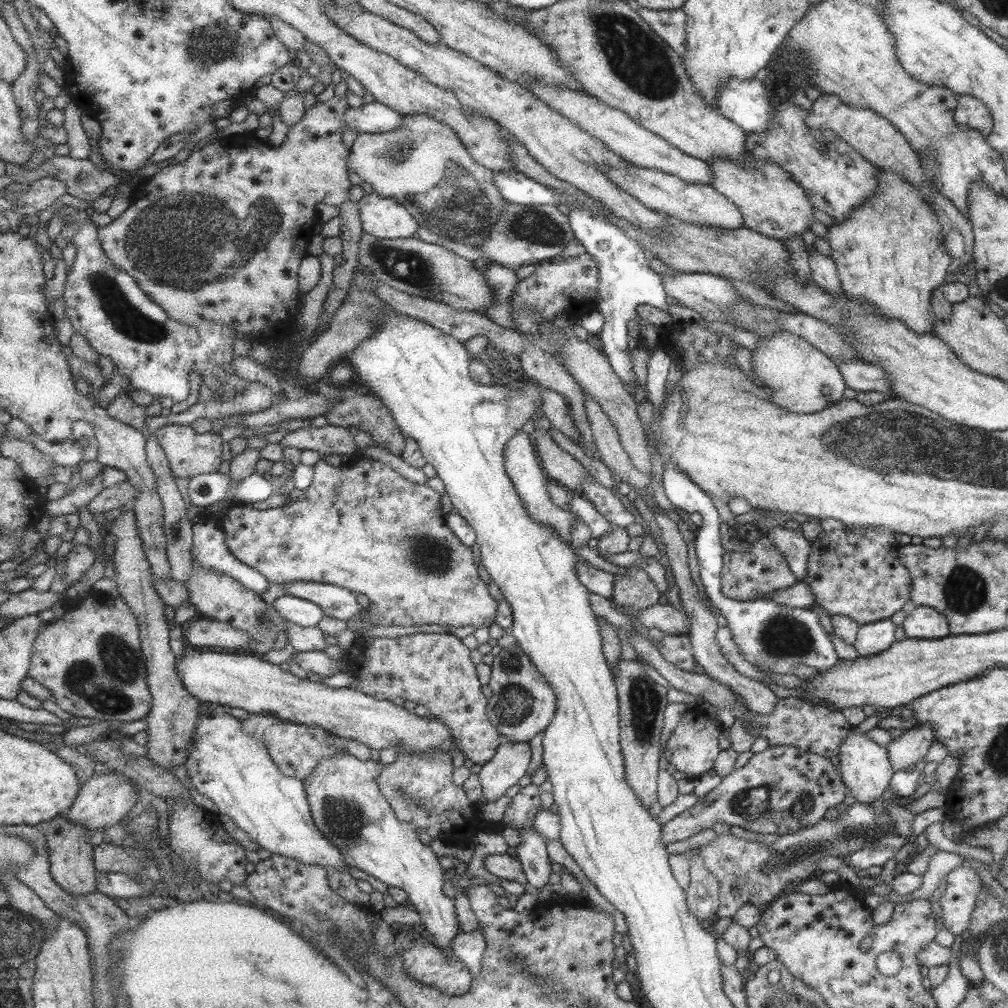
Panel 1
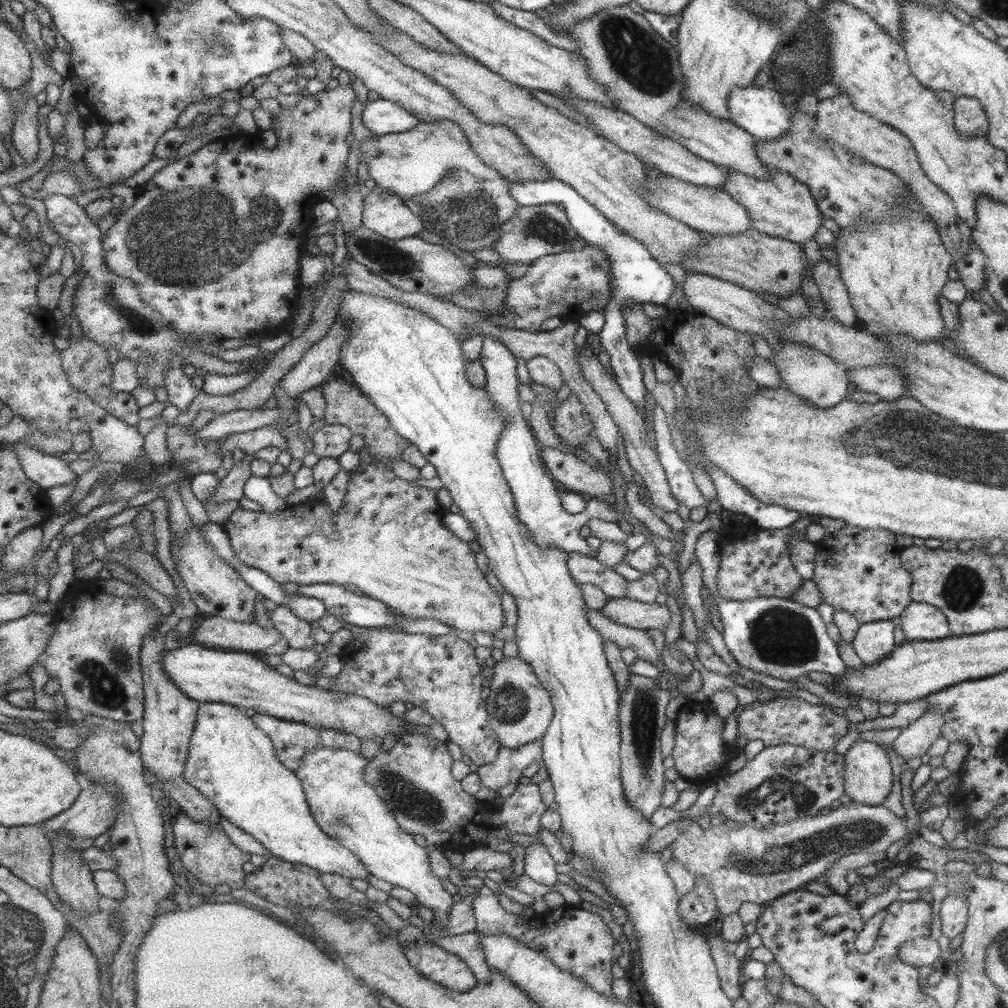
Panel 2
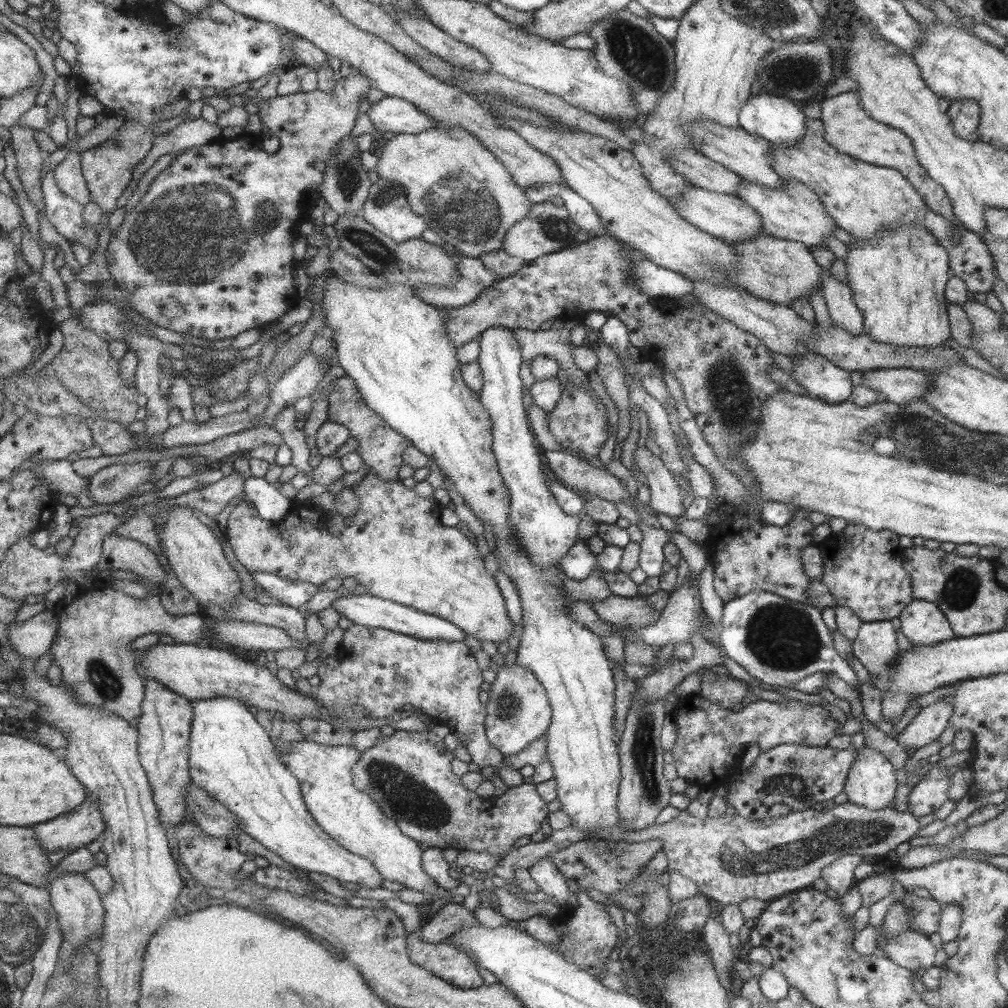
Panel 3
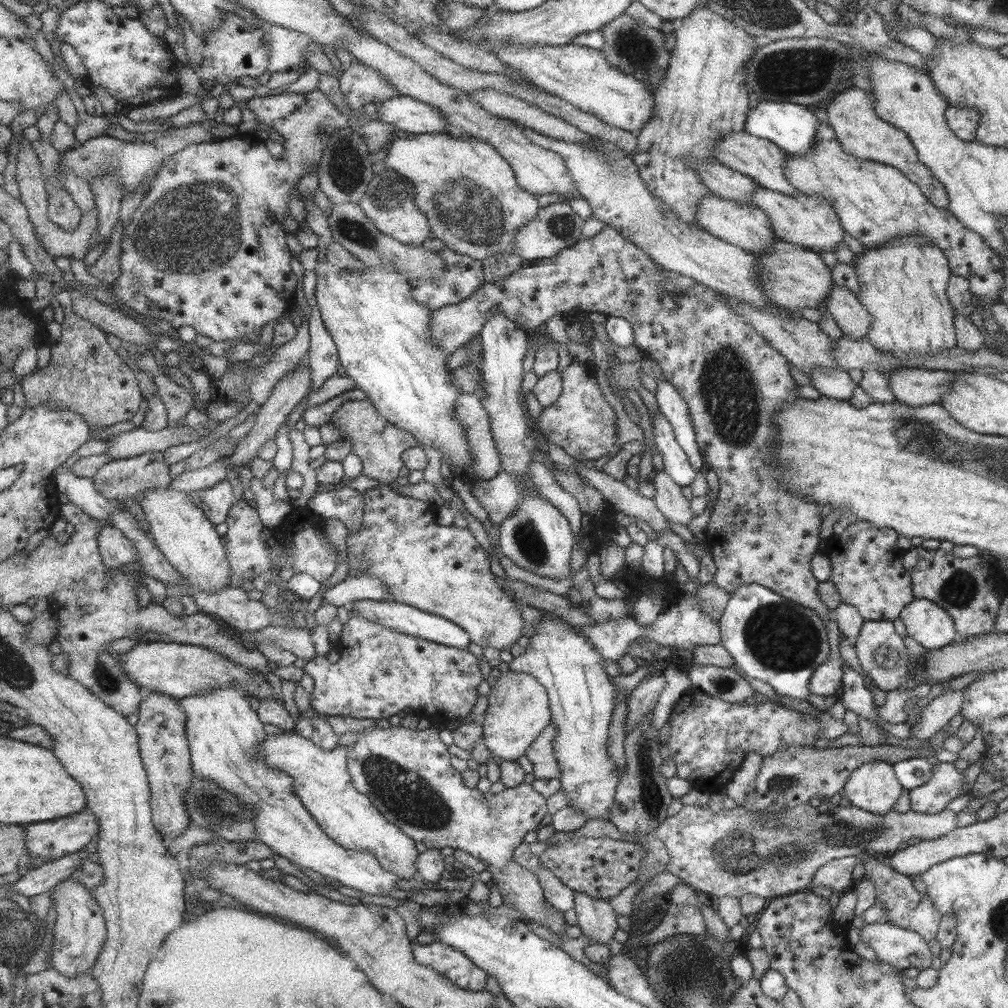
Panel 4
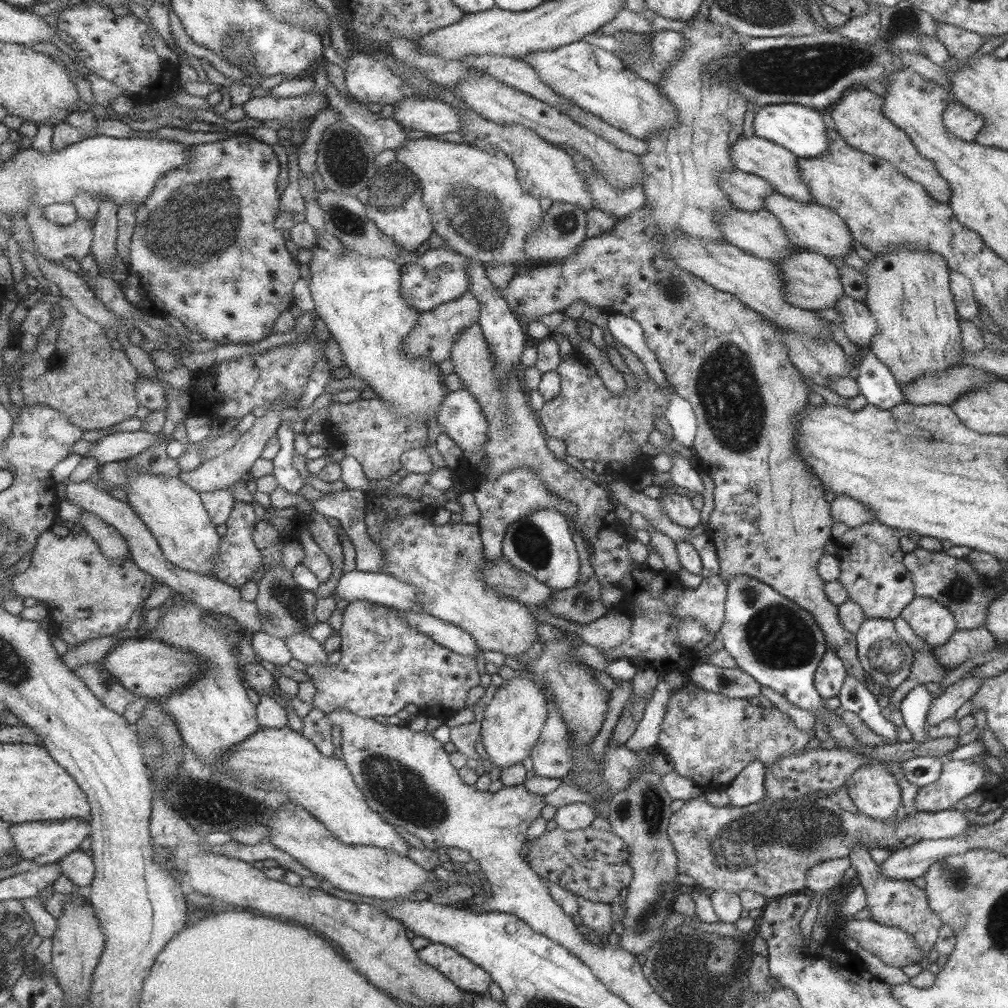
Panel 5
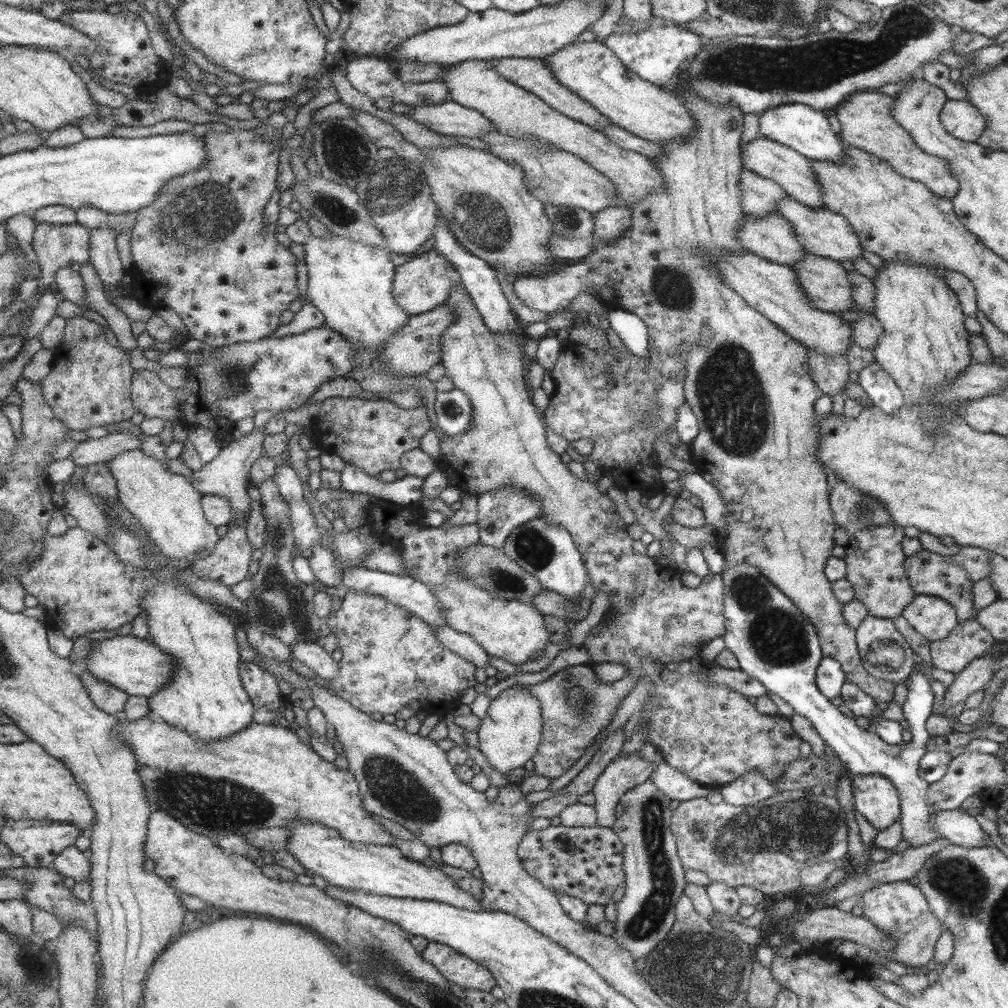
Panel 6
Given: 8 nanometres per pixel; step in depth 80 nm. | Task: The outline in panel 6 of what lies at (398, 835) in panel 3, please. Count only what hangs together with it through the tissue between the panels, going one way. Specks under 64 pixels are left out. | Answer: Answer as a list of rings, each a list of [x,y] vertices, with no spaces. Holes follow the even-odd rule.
[[[124,713],[119,714],[119,718],[120,724],[114,728],[114,735],[116,739],[125,741],[128,745],[131,745],[134,753],[138,756],[140,773],[142,774],[143,782],[146,784],[147,796],[150,800],[151,807],[154,811],[163,808],[165,812],[171,813],[177,820],[183,821],[183,824],[186,824],[187,828],[195,832],[203,833],[205,836],[210,836],[212,839],[217,840],[220,836],[228,834],[238,834],[241,836],[263,827],[287,827],[293,821],[303,819],[304,821],[321,823],[327,828],[334,828],[341,835],[341,838],[351,842],[383,846],[394,844],[394,837],[385,831],[385,828],[379,821],[371,817],[371,814],[363,808],[362,797],[358,791],[358,781],[354,779],[354,775],[348,769],[338,769],[331,761],[323,760],[323,757],[320,757],[309,743],[303,744],[301,738],[289,727],[253,723],[249,728],[246,728],[246,730],[242,730],[238,732],[238,734],[230,736],[230,738],[204,742],[204,740],[195,740],[186,730],[171,726],[168,722],[154,716],[152,713],[135,721],[128,721]]]

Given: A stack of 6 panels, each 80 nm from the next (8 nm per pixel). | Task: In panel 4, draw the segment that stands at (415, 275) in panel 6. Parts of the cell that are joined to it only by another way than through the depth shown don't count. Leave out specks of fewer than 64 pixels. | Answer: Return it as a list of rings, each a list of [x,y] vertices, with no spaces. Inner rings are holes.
[[[449,249],[437,251],[444,260],[444,271],[441,276],[432,278],[410,278],[407,280],[415,302],[425,305],[430,310],[437,310],[447,304],[457,304],[474,294],[485,282],[481,271],[481,261],[470,256],[453,252]]]

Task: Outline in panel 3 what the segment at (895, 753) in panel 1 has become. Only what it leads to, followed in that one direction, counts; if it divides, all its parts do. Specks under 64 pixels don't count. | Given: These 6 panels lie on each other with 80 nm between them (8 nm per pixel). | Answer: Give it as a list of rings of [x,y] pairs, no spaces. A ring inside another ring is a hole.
[[[946,700],[921,707],[909,724],[897,734],[895,739],[899,746],[908,752],[908,748],[917,750],[939,738],[944,728],[948,726],[951,711],[951,705]]]

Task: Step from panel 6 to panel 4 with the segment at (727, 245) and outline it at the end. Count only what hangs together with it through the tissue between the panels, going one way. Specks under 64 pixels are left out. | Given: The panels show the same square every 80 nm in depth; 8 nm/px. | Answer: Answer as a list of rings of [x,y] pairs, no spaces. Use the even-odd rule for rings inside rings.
[[[709,7],[695,8],[695,10],[693,12],[691,12],[691,14],[689,16],[685,16],[682,19],[678,20],[675,32],[672,32],[672,34],[674,35],[674,45],[670,51],[671,59],[670,59],[670,63],[667,64],[667,73],[665,73],[665,79],[663,79],[663,81],[661,81],[661,83],[659,83],[658,87],[652,93],[652,99],[654,100],[654,102],[652,104],[652,113],[650,114],[650,119],[647,119],[646,123],[635,134],[636,149],[630,155],[632,156],[634,163],[638,166],[640,176],[642,177],[642,180],[647,184],[647,188],[649,188],[650,191],[656,197],[659,197],[659,200],[662,200],[666,204],[665,206],[667,206],[667,208],[669,208],[669,210],[671,210],[671,212],[673,212],[673,214],[675,214],[675,216],[677,216],[677,218],[679,218],[679,220],[685,221],[687,224],[695,225],[696,227],[700,228],[700,226],[698,226],[698,224],[696,224],[696,222],[694,221],[695,220],[695,214],[697,214],[697,213],[695,213],[695,210],[697,210],[696,204],[698,203],[698,200],[701,197],[704,197],[705,195],[713,195],[713,194],[710,194],[710,192],[708,192],[708,190],[702,185],[702,180],[698,179],[697,173],[694,170],[692,170],[692,168],[690,168],[690,164],[694,163],[694,160],[715,161],[716,163],[719,163],[718,160],[716,160],[716,158],[714,157],[714,152],[712,152],[712,148],[714,147],[716,140],[719,137],[726,135],[728,132],[739,132],[741,130],[744,130],[743,120],[746,120],[745,112],[747,112],[747,106],[749,106],[749,96],[747,96],[747,87],[745,84],[745,74],[743,74],[743,71],[745,71],[745,65],[747,65],[747,60],[750,60],[750,58],[752,58],[752,54],[754,54],[754,52],[756,51],[756,48],[758,48],[758,44],[757,44],[756,40],[754,39],[754,37],[752,37],[750,34],[747,34],[747,31],[745,29],[739,28],[733,21],[727,20],[725,17],[717,16],[717,14],[715,14],[714,12],[711,12],[711,10],[709,10]],[[605,226],[595,236],[579,238],[574,245],[564,248],[554,257],[524,263],[520,269],[498,281],[485,282],[462,302],[433,310],[430,337],[434,345],[449,356],[472,342],[482,330],[484,322],[492,318],[496,310],[502,312],[509,322],[528,332],[556,314],[566,316],[575,310],[600,312],[607,317],[626,320],[634,345],[657,364],[664,380],[685,401],[703,462],[717,476],[718,493],[703,540],[715,563],[712,582],[729,595],[741,584],[758,584],[787,600],[813,609],[825,624],[827,619],[831,619],[831,609],[818,599],[816,588],[819,582],[810,571],[811,556],[820,552],[824,544],[817,537],[821,524],[817,516],[820,507],[817,508],[805,498],[805,502],[801,502],[799,498],[789,496],[791,493],[779,490],[779,482],[771,480],[776,467],[763,464],[757,452],[765,450],[765,444],[769,444],[775,436],[771,422],[773,410],[777,412],[783,403],[790,403],[798,397],[788,363],[782,353],[771,348],[748,322],[730,311],[724,302],[724,295],[699,283],[683,292],[669,292],[664,288],[663,271],[638,245],[624,238],[618,230]]]

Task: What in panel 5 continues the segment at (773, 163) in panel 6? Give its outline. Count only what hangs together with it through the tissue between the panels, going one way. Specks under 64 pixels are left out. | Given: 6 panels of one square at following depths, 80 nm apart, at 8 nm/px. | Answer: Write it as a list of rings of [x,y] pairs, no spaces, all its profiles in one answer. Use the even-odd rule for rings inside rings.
[[[755,135],[740,136],[734,140],[733,146],[730,148],[730,156],[733,159],[734,170],[763,177],[763,180],[769,181],[776,193],[803,203],[813,201],[809,188],[802,183],[801,173],[798,172],[797,157],[789,149],[783,148],[782,145]]]

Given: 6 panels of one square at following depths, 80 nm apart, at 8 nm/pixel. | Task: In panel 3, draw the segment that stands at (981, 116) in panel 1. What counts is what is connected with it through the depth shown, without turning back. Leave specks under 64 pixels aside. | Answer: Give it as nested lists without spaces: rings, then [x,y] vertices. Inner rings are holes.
[[[961,99],[950,103],[950,123],[954,132],[963,140],[978,140],[978,124],[981,119],[981,106],[975,101]]]

